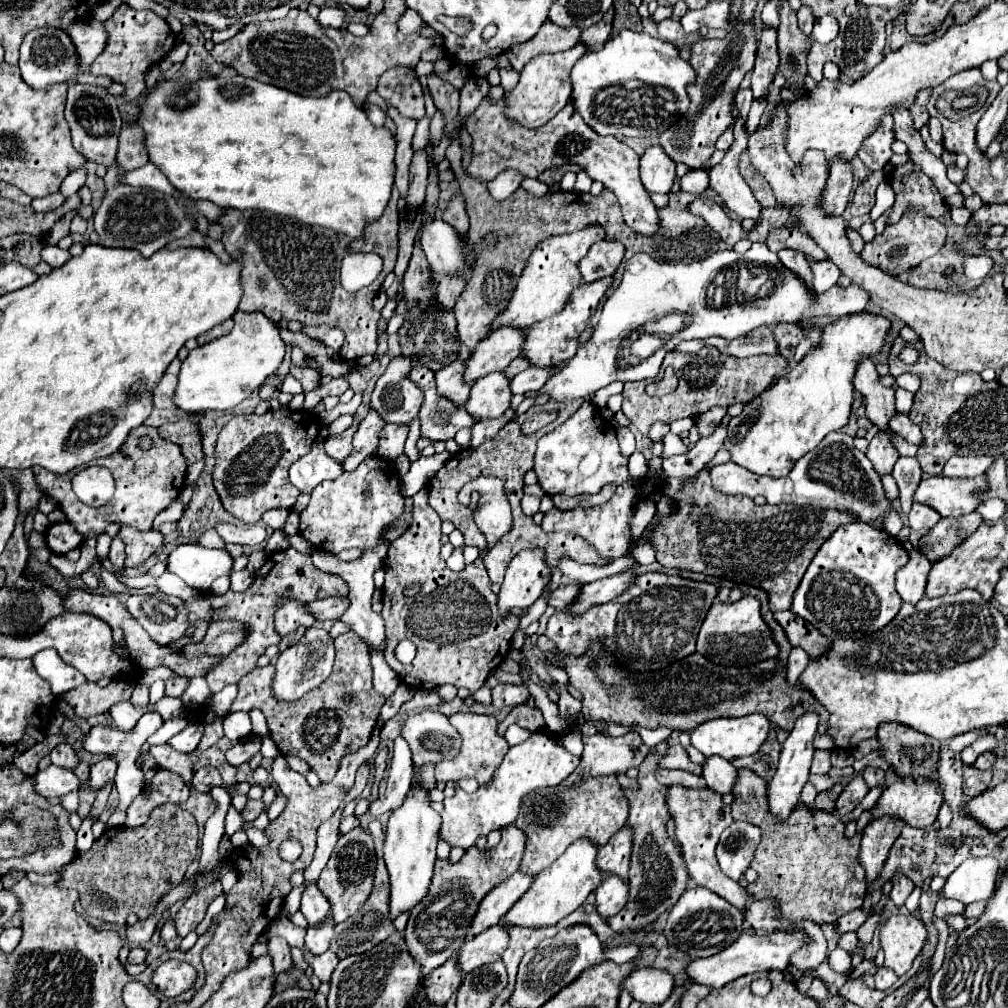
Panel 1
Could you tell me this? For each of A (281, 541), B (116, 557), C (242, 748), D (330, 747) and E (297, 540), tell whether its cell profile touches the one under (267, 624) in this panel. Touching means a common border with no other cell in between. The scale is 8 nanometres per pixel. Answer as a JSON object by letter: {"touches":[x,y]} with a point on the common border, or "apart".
{"A":{"touches":[279,550]},"B":"apart","C":"apart","D":{"touches":[246,674]},"E":{"touches":[298,551]}}

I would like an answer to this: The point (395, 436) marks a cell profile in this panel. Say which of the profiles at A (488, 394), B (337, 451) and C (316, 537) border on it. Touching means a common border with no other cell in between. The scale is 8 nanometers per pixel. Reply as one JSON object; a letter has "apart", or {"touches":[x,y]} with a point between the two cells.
{"A":"apart","B":"apart","C":{"touches":[384,458]}}

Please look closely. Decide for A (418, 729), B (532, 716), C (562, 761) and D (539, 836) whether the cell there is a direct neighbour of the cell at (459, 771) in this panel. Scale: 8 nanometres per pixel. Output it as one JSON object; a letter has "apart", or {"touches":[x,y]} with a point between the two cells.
{"A":{"touches":[460,744]},"B":{"touches":[497,731]},"C":{"touches":[496,768]},"D":"apart"}

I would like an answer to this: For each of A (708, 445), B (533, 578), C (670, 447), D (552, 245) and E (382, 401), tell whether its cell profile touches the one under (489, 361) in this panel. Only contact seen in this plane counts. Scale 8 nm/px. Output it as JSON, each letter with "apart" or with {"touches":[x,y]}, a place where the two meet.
{"A":"apart","B":"apart","C":"apart","D":{"touches":[510,326]},"E":"apart"}

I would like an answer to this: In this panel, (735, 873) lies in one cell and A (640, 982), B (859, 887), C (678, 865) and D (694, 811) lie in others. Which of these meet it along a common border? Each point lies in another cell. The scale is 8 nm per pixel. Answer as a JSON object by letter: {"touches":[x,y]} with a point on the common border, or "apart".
{"A":"apart","B":{"touches":[760,835]},"C":"apart","D":{"touches":[717,859]}}

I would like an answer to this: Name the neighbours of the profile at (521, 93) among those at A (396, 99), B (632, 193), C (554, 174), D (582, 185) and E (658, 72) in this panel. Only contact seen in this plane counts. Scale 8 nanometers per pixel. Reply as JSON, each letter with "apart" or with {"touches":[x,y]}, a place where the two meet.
{"A":"apart","B":{"touches":[523,125]},"C":"apart","D":"apart","E":{"touches":[571,71]}}

